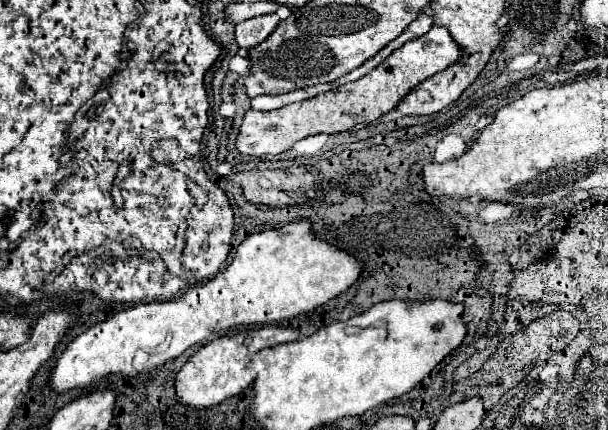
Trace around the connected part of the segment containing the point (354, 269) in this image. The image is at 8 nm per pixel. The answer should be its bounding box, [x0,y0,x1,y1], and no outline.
[48,220,362,394]

